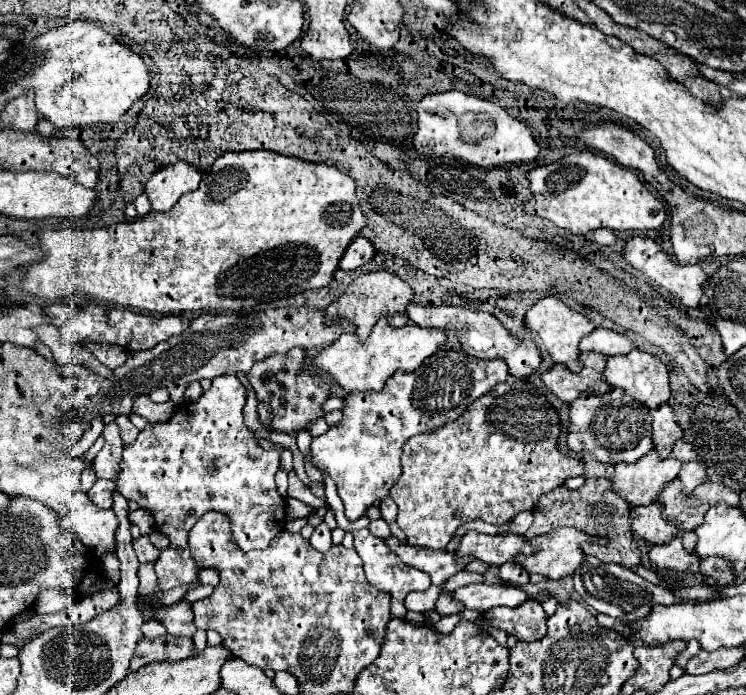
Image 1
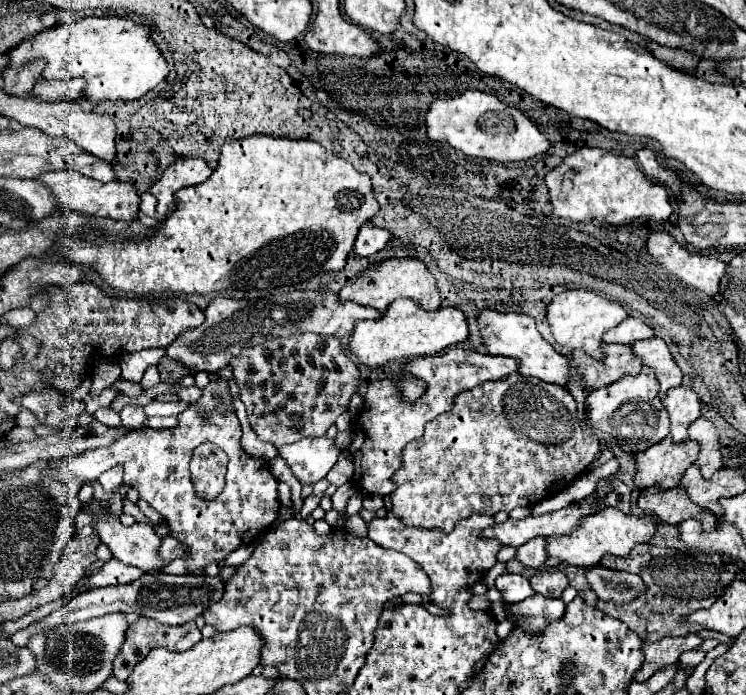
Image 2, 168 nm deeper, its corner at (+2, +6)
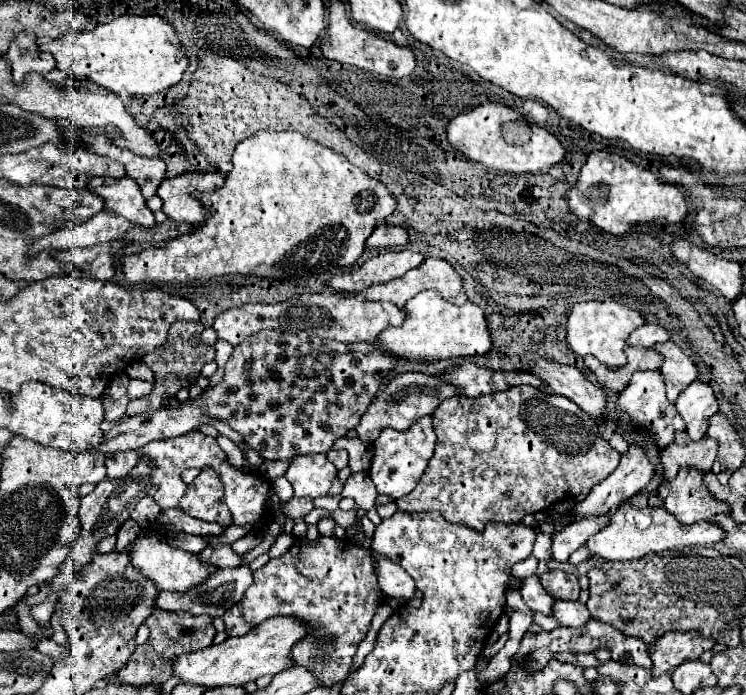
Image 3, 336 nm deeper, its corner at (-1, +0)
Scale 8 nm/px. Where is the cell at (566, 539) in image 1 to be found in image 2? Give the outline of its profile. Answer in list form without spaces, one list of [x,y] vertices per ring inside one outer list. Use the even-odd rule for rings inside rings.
[[[604,508],[602,512],[598,512],[590,518],[584,518],[582,524],[576,530],[572,530],[570,534],[546,538],[548,554],[560,556],[562,562],[568,562],[574,566],[596,566],[602,560],[602,556],[606,556],[606,554],[628,556],[636,544],[644,544],[656,534],[656,526],[658,526],[658,522],[652,516],[640,518],[634,514],[624,514],[618,508]]]

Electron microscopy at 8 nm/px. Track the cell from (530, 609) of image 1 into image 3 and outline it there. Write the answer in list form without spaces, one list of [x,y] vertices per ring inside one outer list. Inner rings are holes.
[[[557,600],[553,604],[553,618],[559,622],[559,626],[581,626],[589,620],[589,610],[585,604],[579,602],[563,602]]]

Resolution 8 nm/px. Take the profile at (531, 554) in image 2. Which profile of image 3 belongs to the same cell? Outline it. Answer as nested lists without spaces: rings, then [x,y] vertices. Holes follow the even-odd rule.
[[[599,516],[599,518],[589,518],[589,520],[579,520],[573,524],[567,524],[561,532],[551,534],[551,560],[565,564],[571,556],[571,552],[575,552],[579,546],[583,546],[583,542],[595,534],[597,530],[601,530],[607,524],[607,516]]]

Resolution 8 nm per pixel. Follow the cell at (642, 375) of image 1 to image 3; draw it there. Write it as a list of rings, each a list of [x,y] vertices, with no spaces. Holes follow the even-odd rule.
[[[673,342],[655,344],[653,348],[665,358],[661,364],[661,372],[665,376],[667,394],[671,402],[675,402],[679,392],[683,392],[697,378],[697,368],[691,362],[691,358]]]

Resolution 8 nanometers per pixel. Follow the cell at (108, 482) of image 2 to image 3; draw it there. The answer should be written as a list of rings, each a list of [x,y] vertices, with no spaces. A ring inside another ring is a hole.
[[[125,450],[125,452],[115,452],[109,454],[105,460],[105,468],[107,468],[107,478],[109,480],[117,480],[121,476],[127,476],[127,472],[131,472],[131,468],[137,464],[139,456],[135,450]]]

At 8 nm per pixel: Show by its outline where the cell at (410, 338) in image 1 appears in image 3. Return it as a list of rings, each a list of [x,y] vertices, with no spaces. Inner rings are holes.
[[[435,290],[419,292],[405,304],[405,324],[399,328],[387,328],[377,336],[385,352],[393,352],[397,358],[411,362],[437,362],[453,356],[485,354],[491,348],[489,330],[485,324],[483,308],[473,302],[453,306],[441,298]]]

